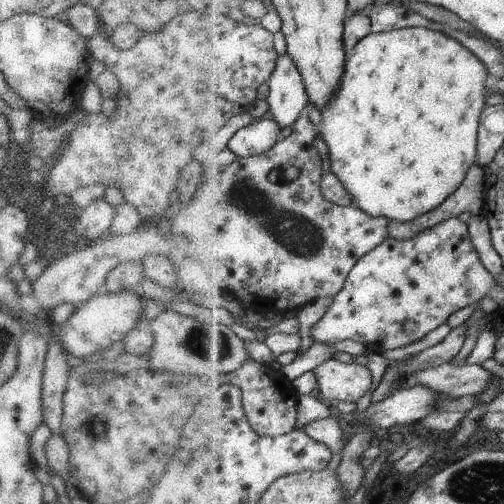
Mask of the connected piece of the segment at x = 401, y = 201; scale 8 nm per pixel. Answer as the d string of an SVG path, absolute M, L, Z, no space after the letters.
M406 27L384 32L372 32L358 46L348 59L346 76L342 80L342 88L336 94L336 98L328 104L324 110L323 123L320 125L322 139L330 144L331 158L334 160L334 172L340 176L340 180L346 184L348 192L354 196L355 206L368 212L370 216L386 216L390 220L398 222L412 222L439 206L446 203L456 191L463 186L462 180L468 172L468 168L476 160L476 134L478 134L478 122L480 122L480 112L484 108L484 98L486 98L486 67L470 50L460 46L454 38L438 32L438 30L426 30L426 28Z

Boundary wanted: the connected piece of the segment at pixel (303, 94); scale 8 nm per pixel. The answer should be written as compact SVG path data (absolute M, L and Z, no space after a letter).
M290 52L280 55L278 66L270 80L269 115L282 128L295 128L296 122L310 108L310 95L299 65Z

